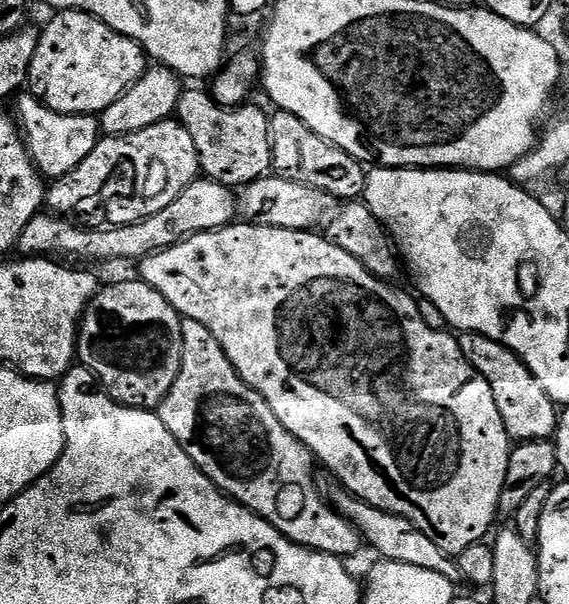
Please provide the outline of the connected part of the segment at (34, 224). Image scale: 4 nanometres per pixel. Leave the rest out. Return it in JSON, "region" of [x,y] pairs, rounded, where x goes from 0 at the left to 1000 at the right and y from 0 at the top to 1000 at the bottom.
{"region":[[[348,293],[341,296],[322,320],[293,346],[279,346],[265,359],[243,369],[202,376],[163,376],[155,382],[149,376],[134,376],[120,369],[120,361],[100,353],[69,353],[47,366],[47,379],[30,396],[28,414],[44,425],[86,425],[91,416],[109,416],[128,429],[158,429],[163,435],[192,435],[197,429],[236,429],[246,432],[258,422],[299,409],[334,389],[348,389],[351,382],[376,382],[380,376],[401,376],[413,363],[413,323],[401,310],[380,303],[374,296]]]}

